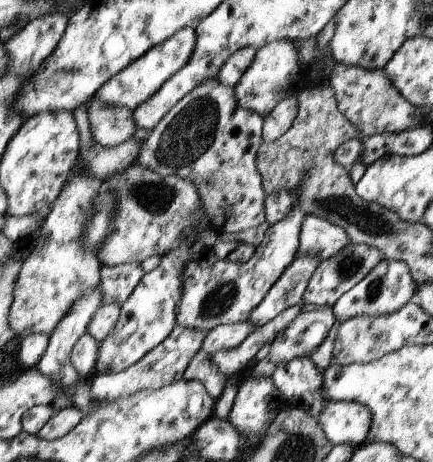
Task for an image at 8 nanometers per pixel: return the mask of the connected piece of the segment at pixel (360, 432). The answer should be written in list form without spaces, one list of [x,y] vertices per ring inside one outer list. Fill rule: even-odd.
[[[328,401],[316,416],[318,425],[333,445],[365,444],[371,422],[370,412],[358,402]]]

